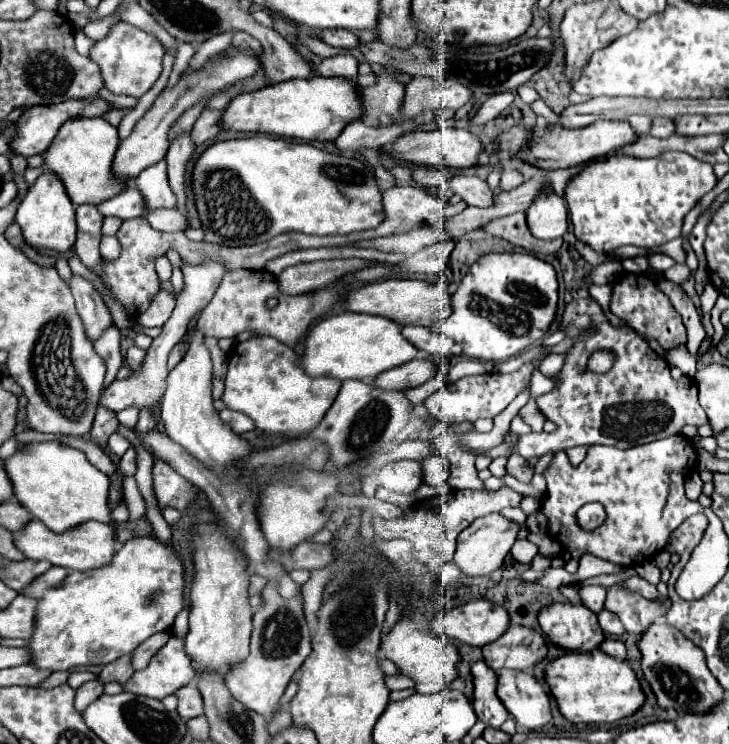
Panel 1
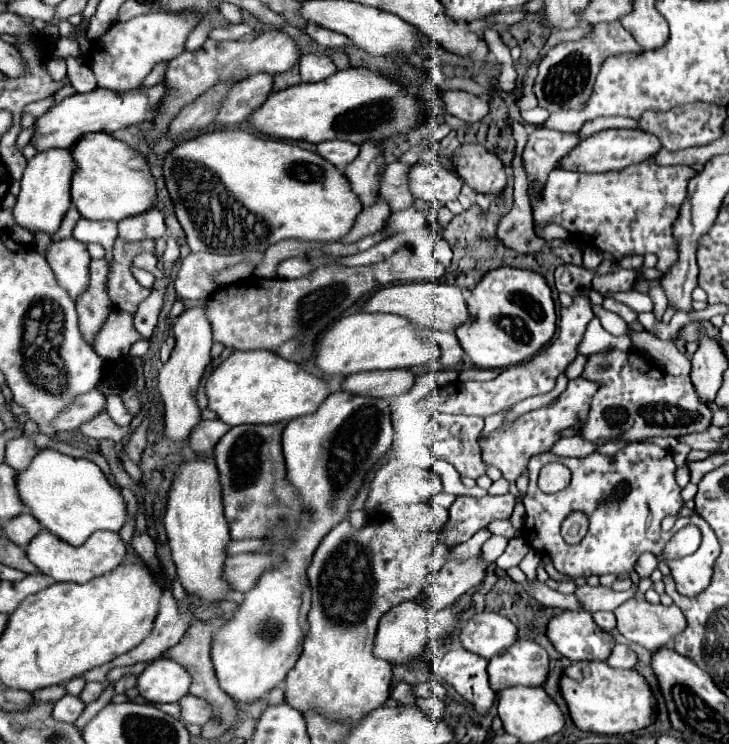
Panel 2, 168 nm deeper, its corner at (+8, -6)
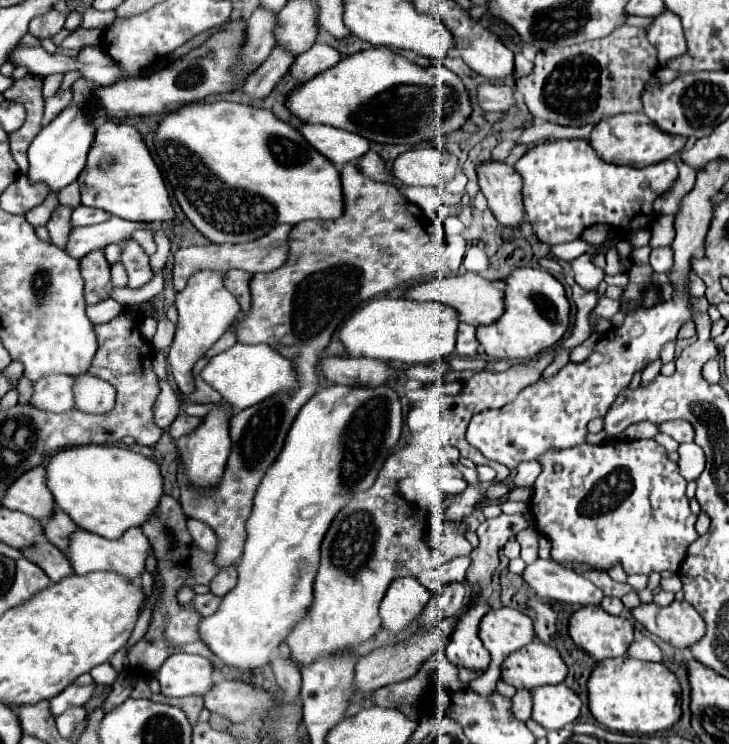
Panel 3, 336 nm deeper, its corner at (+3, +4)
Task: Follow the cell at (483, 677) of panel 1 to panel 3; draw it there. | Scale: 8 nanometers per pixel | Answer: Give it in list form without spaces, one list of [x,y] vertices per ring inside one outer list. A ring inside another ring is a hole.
[[[483,598],[475,600],[475,606],[461,616],[461,624],[453,632],[453,638],[447,644],[447,658],[453,666],[465,666],[475,672],[485,672],[491,664],[489,650],[481,646],[477,638],[477,622],[487,614],[489,606]]]

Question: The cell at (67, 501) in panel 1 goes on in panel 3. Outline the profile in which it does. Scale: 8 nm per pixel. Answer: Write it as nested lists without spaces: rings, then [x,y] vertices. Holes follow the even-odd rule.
[[[73,446],[73,448],[63,448],[57,454],[49,456],[45,466],[45,484],[49,492],[53,494],[53,502],[57,508],[65,510],[65,514],[85,532],[103,536],[107,540],[119,538],[125,528],[139,526],[141,522],[147,520],[147,516],[157,508],[157,502],[163,494],[163,480],[159,474],[159,466],[137,454],[131,452],[129,448],[119,448],[119,446]]]

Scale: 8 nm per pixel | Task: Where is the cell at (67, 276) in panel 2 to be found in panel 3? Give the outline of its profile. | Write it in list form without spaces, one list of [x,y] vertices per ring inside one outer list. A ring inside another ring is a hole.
[[[59,206],[51,220],[47,222],[47,230],[49,230],[49,236],[51,236],[51,244],[59,246],[59,248],[65,248],[67,242],[69,242],[69,234],[73,230],[71,226],[71,208],[69,206]]]

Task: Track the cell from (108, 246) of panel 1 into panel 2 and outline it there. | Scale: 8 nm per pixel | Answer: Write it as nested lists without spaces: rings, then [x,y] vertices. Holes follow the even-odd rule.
[[[92,260],[88,292],[84,292],[82,300],[76,300],[80,330],[88,342],[92,342],[92,336],[100,330],[102,322],[108,318],[108,314],[114,308],[114,304],[110,302],[108,292],[106,292],[106,282],[108,282],[106,260]]]

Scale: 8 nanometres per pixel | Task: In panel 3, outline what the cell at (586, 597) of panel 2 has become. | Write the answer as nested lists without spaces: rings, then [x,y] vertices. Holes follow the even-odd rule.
[[[541,560],[533,562],[525,568],[523,580],[541,596],[557,602],[567,604],[601,604],[603,594],[601,590],[589,582],[585,576],[567,570],[553,560]]]

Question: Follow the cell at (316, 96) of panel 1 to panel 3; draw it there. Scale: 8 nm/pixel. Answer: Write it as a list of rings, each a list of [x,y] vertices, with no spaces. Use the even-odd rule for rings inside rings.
[[[369,48],[343,58],[337,66],[293,88],[287,94],[285,106],[293,116],[297,116],[305,124],[327,124],[341,130],[351,130],[371,142],[381,144],[419,144],[421,140],[433,140],[459,130],[467,116],[471,114],[467,90],[463,88],[461,78],[457,74],[453,74],[445,66],[431,66],[431,86],[429,86],[429,68],[421,68],[409,62],[407,58],[391,52],[389,48]]]

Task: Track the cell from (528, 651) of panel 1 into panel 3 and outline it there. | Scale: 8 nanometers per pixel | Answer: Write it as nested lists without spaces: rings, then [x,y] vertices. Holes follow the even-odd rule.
[[[535,640],[515,654],[509,654],[501,664],[501,680],[521,688],[535,688],[543,684],[559,684],[567,676],[567,666],[553,646]]]

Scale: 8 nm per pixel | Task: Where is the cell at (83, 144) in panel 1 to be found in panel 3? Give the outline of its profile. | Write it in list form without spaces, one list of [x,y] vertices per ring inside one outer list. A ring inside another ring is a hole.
[[[107,120],[97,126],[95,140],[87,156],[87,166],[79,174],[77,182],[81,188],[83,206],[101,208],[113,216],[137,222],[165,222],[175,216],[161,172],[141,134],[129,124]]]

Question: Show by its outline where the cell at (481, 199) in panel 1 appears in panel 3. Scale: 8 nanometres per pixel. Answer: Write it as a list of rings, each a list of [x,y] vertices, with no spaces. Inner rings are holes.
[[[413,148],[403,152],[393,162],[393,176],[407,186],[439,188],[455,178],[459,172],[457,156],[445,148]],[[443,154],[443,158],[435,158]]]

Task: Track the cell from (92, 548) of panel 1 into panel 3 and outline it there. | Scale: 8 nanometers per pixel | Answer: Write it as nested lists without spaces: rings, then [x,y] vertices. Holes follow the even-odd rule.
[[[129,528],[117,540],[107,540],[107,538],[101,538],[101,536],[87,534],[85,530],[75,530],[67,538],[67,550],[63,550],[63,554],[69,560],[75,574],[89,574],[89,572],[97,572],[97,570],[101,570],[101,572],[113,570],[113,572],[123,574],[127,580],[133,582],[145,570],[145,558],[147,558],[149,548],[151,548],[149,540],[141,532],[141,528]]]

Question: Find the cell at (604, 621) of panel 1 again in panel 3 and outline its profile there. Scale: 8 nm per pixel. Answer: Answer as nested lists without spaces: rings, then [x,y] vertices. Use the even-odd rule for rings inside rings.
[[[603,598],[603,602],[601,602],[601,606],[605,608],[605,612],[609,612],[609,614],[613,614],[613,616],[621,616],[621,612],[625,610],[625,606],[623,606],[623,602],[619,600],[619,598]]]

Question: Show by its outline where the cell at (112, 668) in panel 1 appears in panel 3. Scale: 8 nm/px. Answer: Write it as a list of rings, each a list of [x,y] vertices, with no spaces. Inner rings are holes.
[[[91,682],[91,684],[87,684],[87,686],[75,686],[75,684],[67,686],[61,694],[57,694],[57,696],[51,700],[53,716],[65,712],[65,710],[71,708],[71,706],[83,706],[83,704],[91,698],[91,694],[95,692],[95,688],[97,688],[95,682]]]

